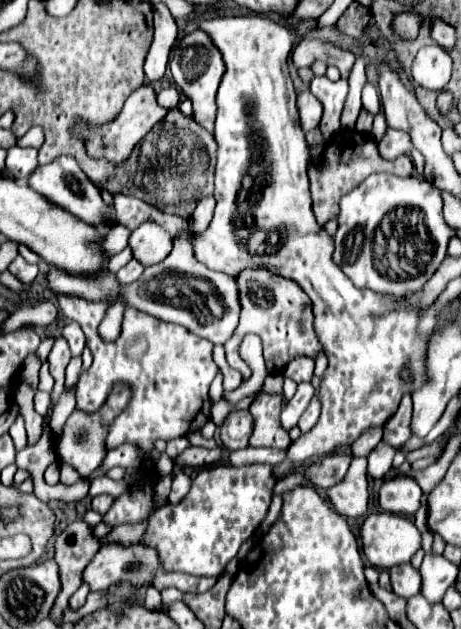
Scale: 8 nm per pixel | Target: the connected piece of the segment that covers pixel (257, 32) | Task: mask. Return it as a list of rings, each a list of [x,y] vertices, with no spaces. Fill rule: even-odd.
[[[216,16],[210,20],[200,20],[196,24],[206,32],[216,48],[220,50],[226,72],[218,88],[218,118],[216,118],[216,142],[218,142],[218,164],[216,164],[216,210],[212,222],[202,234],[192,234],[192,248],[196,260],[206,264],[210,270],[224,272],[228,276],[238,276],[244,268],[268,268],[276,276],[294,280],[312,300],[314,310],[314,330],[322,344],[324,354],[328,356],[328,368],[320,382],[320,400],[322,414],[318,424],[302,434],[288,448],[288,458],[298,466],[314,456],[326,456],[338,450],[340,446],[350,446],[360,432],[372,426],[384,424],[398,408],[404,392],[414,392],[424,382],[424,352],[430,336],[416,336],[416,316],[408,308],[396,310],[396,296],[382,296],[372,290],[356,288],[350,278],[332,262],[334,240],[324,232],[312,214],[310,186],[306,166],[310,160],[308,144],[300,128],[296,94],[292,78],[288,72],[288,54],[298,42],[298,36],[306,36],[318,28],[316,20],[302,20],[298,28],[286,28],[262,16]],[[258,236],[256,248],[250,248],[250,238]],[[410,362],[414,370],[414,382],[404,384],[400,380],[400,368]]]

